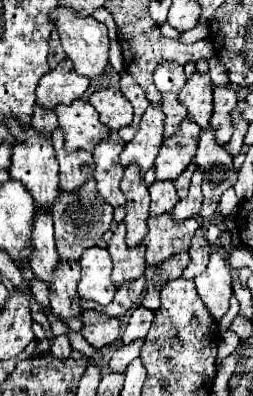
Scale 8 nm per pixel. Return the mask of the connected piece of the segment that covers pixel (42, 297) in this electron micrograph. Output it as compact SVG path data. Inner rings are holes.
M36 281L36 285L32 285L32 295L36 299L38 305L42 305L46 311L50 311L50 301L48 301L48 285L44 281Z

